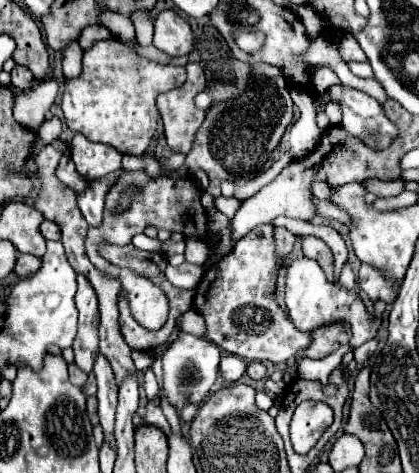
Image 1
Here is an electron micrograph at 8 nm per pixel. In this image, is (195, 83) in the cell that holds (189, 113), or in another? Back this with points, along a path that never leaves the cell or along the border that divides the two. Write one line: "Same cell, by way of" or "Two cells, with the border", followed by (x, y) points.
Same cell, by way of (187, 111)

